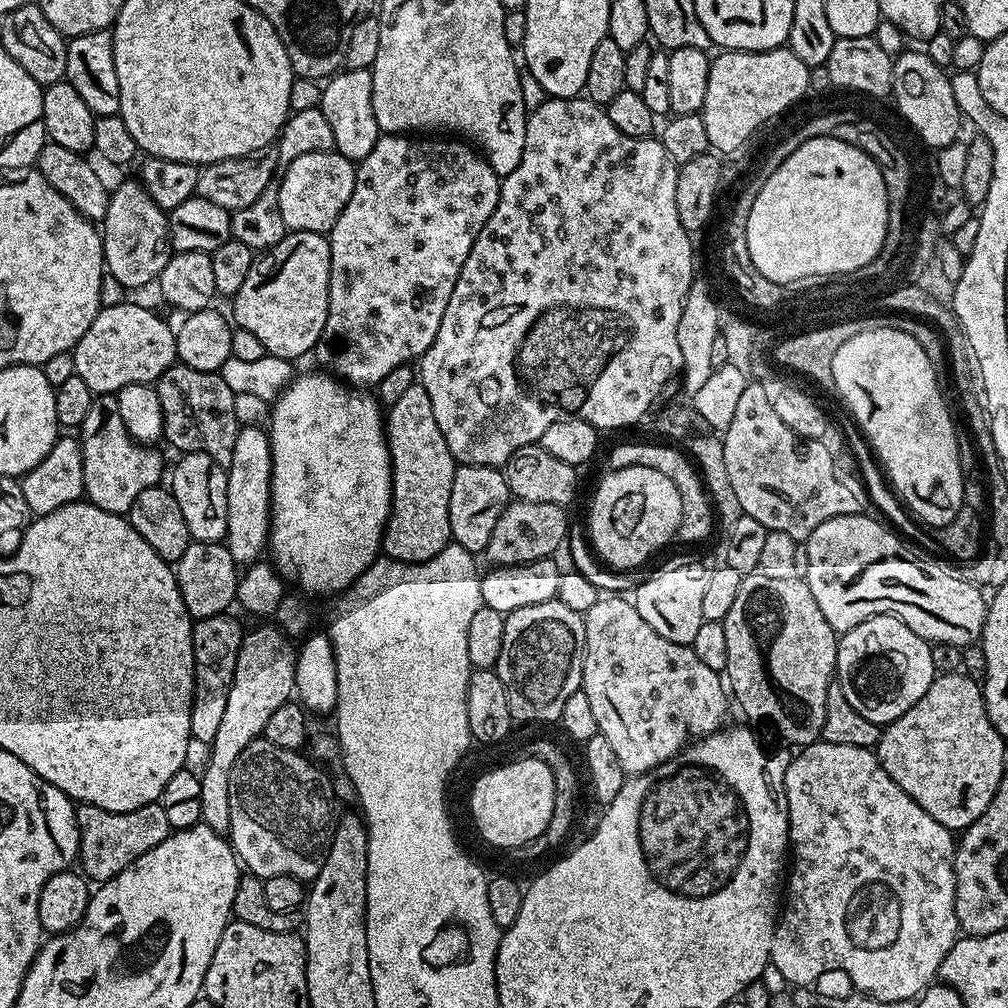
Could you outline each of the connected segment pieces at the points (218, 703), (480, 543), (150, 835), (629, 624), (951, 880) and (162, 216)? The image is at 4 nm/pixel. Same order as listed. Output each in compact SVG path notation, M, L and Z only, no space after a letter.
M221 614L196 620L192 625L192 649L194 650L194 674L196 685L192 691L190 730L198 745L210 746L226 710L226 698L230 698L230 686L234 682L234 666L238 662L238 650L244 641L246 628L232 617Z
M460 464L454 474L454 486L450 490L450 530L452 540L461 544L467 552L483 553L490 542L490 534L494 534L494 526L498 518L502 518L502 510L508 505L510 493L506 486L506 478L499 467L491 464Z
M158 802L129 812L111 812L93 804L82 804L77 807L76 821L80 831L78 864L83 875L92 882L114 878L126 870L126 866L142 858L146 850L154 850L154 846L158 846L158 842L165 840L173 831L166 818L166 810Z
M620 594L601 595L600 600L583 613L583 618L586 646L582 690L590 701L597 733L610 742L625 773L649 772L673 759L689 742L725 727L730 696L721 673L710 670L710 666L706 666L689 645L662 638L662 634L658 634L658 630L654 630L654 626L650 626L642 614L638 614L631 599Z
M819 739L815 744L806 744L799 749L800 752L791 761L787 761L784 770L784 793L786 794L786 806L788 807L788 847L790 849L790 867L786 872L786 895L782 900L782 911L779 913L776 921L776 929L774 930L774 938L772 939L772 958L771 967L776 968L782 978L792 986L812 986L816 979L823 972L845 972L852 979L852 984L857 993L873 996L875 1000L911 1000L917 994L924 991L937 979L940 967L942 966L942 958L946 958L946 954L950 954L950 950L956 944L958 937L961 935L960 923L956 917L956 869L954 867L954 857L956 854L957 841L954 839L953 833L946 826L942 826L942 822L934 822L934 818L930 818L930 814L926 814L926 810L922 810L922 806L918 806L918 802L914 802L914 798L910 798L910 794L906 794L906 790L902 790L902 786L898 786L898 782L894 782L894 778L890 778L890 774L886 774L886 770L882 770L880 760L876 757L875 751L871 748L863 748L862 746L838 746L834 742L826 742Z
M127 178L118 188L109 193L106 214L100 224L105 271L121 282L126 290L140 288L152 283L159 277L168 261L168 217L165 209L160 208L144 190L140 181Z

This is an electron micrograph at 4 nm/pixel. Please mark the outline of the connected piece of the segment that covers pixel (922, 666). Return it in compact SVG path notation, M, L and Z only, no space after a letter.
M875 616L858 626L854 626L849 632L843 633L836 642L836 674L835 683L839 684L846 702L862 714L870 722L879 724L893 724L899 716L906 714L926 690L930 690L932 681L938 673L934 668L931 657L931 644L922 639L906 622L902 622L893 616Z

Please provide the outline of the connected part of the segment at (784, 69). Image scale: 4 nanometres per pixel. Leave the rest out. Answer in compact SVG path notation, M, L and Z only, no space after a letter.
M787 46L771 48L765 52L721 51L713 55L708 66L706 82L706 102L702 115L706 122L706 138L709 149L717 153L736 152L767 120L780 116L791 104L796 104L810 88L810 68Z

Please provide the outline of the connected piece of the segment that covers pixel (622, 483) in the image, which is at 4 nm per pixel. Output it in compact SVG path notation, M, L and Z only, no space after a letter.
M650 466L614 468L600 480L596 493L592 496L592 513L588 516L587 531L590 533L590 544L597 556L605 564L617 570L636 570L644 564L664 543L675 537L682 518L682 498L678 486L666 474L650 470Z

